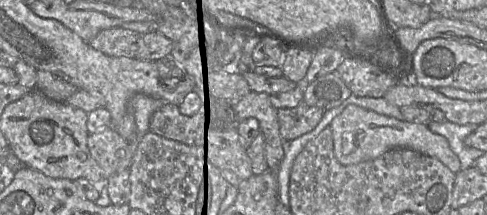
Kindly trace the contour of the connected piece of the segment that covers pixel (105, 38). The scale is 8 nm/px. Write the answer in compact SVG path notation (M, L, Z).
M122 26L101 30L88 44L109 56L134 57L139 33Z

